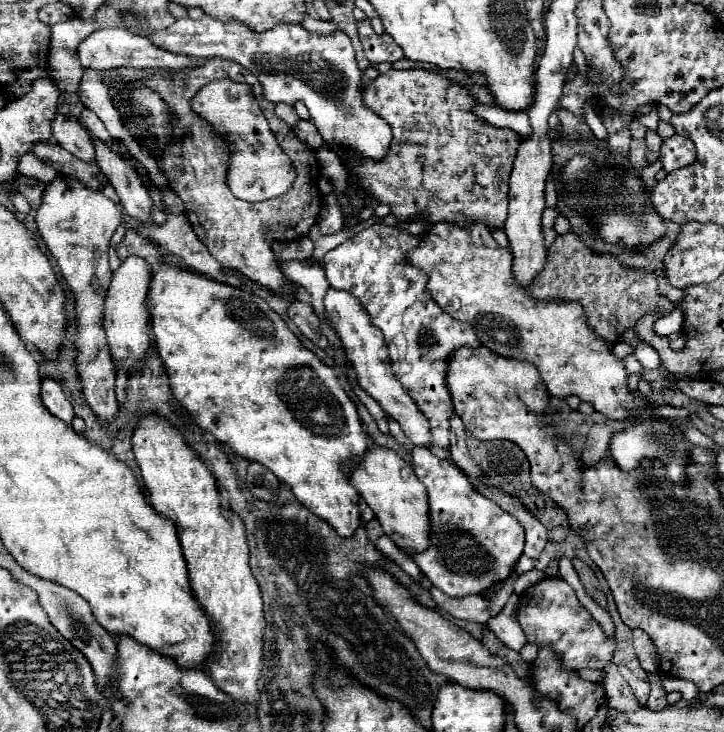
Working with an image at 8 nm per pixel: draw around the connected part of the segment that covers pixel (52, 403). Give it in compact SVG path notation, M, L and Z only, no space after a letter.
M54 378L42 380L42 402L56 418L60 418L66 424L72 422L72 418L74 418L72 404L68 402L64 390L60 388L60 384Z

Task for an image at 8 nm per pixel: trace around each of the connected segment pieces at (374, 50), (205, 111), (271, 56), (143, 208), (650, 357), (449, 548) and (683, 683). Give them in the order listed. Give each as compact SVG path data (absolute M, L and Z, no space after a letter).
M368 18L358 22L358 36L362 42L364 54L370 62L390 62L392 64L392 62L404 58L402 48L388 34L378 36L372 30L372 24Z
M214 80L196 92L192 98L192 108L210 120L232 142L228 180L234 196L246 202L260 202L276 198L290 190L296 178L296 168L280 148L248 84L234 80Z
M130 12L122 14L122 22L130 28L140 24L140 34L168 52L186 54L186 56L194 56L194 58L214 58L216 56L216 58L228 58L228 60L240 62L244 68L248 68L252 74L258 76L258 80L264 86L266 100L270 100L274 104L278 104L278 102L294 104L296 100L302 100L306 104L306 108L310 110L310 118L314 120L322 138L330 144L336 144L338 148L352 148L354 152L358 152L362 156L370 156L374 160L382 160L388 152L388 146L392 140L390 126L380 116L376 116L370 108L366 108L362 104L362 100L360 100L362 72L356 64L350 38L340 30L336 30L334 34L322 36L322 34L308 32L300 24L276 24L264 32L256 32L256 30L248 28L246 24L240 24L238 20L222 22L222 20L212 20L212 16L208 16L208 14L204 14L200 20L182 18L182 20L178 20L178 24L174 24L166 30L158 30L158 32L152 32L148 28L146 18L130 14Z
M92 132L88 134L92 144L96 144L94 162L100 164L100 170L108 176L108 182L114 186L124 212L138 222L152 222L152 200L140 176L132 172L132 164L128 164L128 160L124 160L120 152L114 152L104 140L96 138Z
M632 331L624 334L623 341L634 348L634 356L642 364L644 370L666 370L664 364L660 364L660 354L646 342L639 342L638 338Z
M414 446L412 450L412 466L428 490L430 506L430 546L410 554L422 574L450 598L482 594L506 580L524 550L524 528L520 522L476 492L470 480L452 464L432 456L428 448Z
M664 678L662 682L664 682L666 692L678 690L678 692L682 694L682 700L688 700L688 702L690 702L690 700L694 700L694 698L698 696L696 686L694 686L692 682L688 682L688 680L672 680L672 678Z

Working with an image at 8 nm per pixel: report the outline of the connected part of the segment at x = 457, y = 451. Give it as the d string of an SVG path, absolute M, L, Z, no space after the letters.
M454 412L448 420L450 420L450 452L452 452L452 458L454 458L456 466L460 470L464 470L464 474L468 474L470 478L480 476L482 474L480 466L468 454L468 448L466 448L468 432L466 432L460 416Z

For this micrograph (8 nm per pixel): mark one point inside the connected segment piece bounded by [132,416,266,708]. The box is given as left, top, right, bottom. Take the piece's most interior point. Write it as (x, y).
(180, 488)

